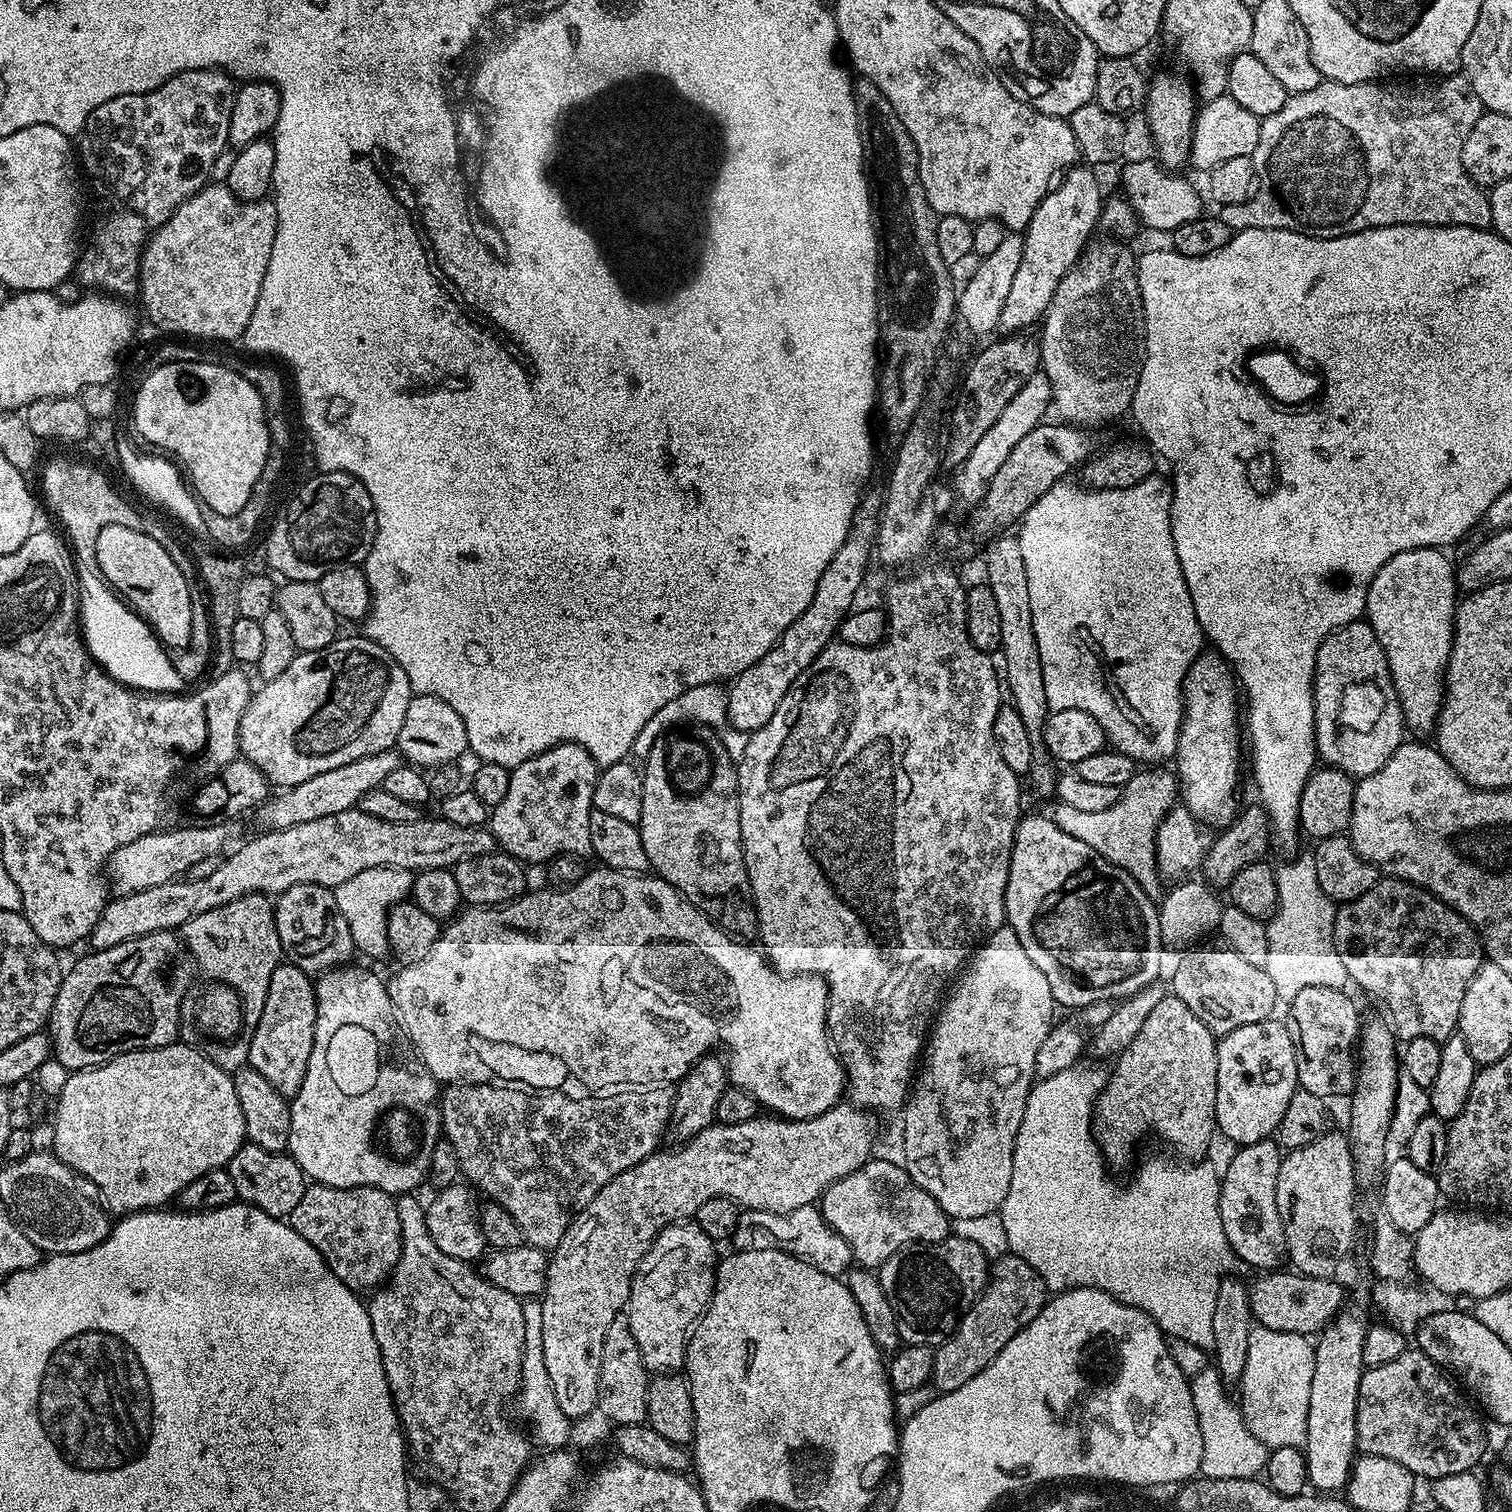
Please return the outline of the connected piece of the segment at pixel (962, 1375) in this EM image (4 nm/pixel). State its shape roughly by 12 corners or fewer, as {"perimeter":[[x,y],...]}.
{"perimeter":[[1022,1257],[935,1349],[937,1393],[966,1386],[1038,1314],[1050,1289]]}

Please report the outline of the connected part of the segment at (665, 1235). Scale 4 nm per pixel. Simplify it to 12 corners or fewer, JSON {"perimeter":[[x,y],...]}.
{"perimeter":[[699,1224],[659,1232],[626,1315],[649,1373],[683,1369],[712,1301]]}

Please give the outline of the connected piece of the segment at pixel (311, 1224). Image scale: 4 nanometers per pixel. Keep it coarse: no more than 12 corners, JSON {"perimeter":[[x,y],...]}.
{"perimeter":[[312,1182],[286,1220],[357,1294],[396,1269],[391,1192]]}

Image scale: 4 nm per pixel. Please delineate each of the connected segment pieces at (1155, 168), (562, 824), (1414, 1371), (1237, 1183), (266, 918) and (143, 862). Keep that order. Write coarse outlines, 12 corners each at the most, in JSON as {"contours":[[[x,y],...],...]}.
{"contours":[[[1155,159],[1120,172],[1137,221],[1171,234],[1202,215],[1196,188]],[[555,744],[510,771],[491,809],[525,865],[591,853],[598,765]],[[1417,1348],[1368,1368],[1356,1446],[1416,1478],[1475,1469],[1484,1426]],[[1246,1144],[1222,1168],[1220,1213],[1233,1257],[1276,1270],[1282,1148]],[[251,892],[178,930],[258,1022],[282,963],[273,901]],[[227,823],[151,832],[108,859],[116,896],[220,856]]]}

